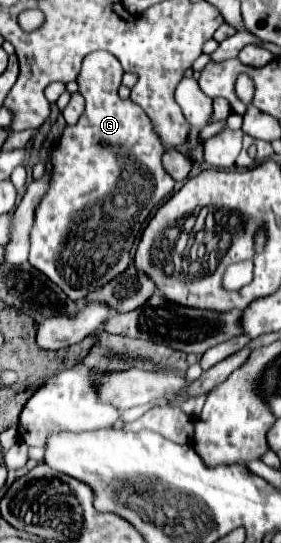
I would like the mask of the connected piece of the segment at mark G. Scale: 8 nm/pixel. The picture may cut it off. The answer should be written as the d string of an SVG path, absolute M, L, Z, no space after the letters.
M91 52L89 56L85 56L83 60L83 66L81 66L81 72L79 72L79 78L77 78L77 84L79 84L79 92L83 98L85 98L85 112L81 114L81 120L77 120L77 124L73 126L65 126L63 133L60 137L59 144L53 153L53 174L52 183L49 192L45 194L45 198L41 200L37 212L35 212L35 224L33 224L33 230L31 230L31 252L29 252L29 264L33 268L37 268L39 272L43 272L51 282L55 282L71 300L75 302L81 302L89 292L95 292L99 288L103 288L107 282L111 282L115 276L119 276L129 264L131 264L131 248L137 240L137 236L141 234L141 230L147 226L147 218L151 216L153 208L173 192L173 178L165 172L163 164L161 164L161 156L165 152L165 146L161 144L161 138L157 136L155 128L153 128L153 122L145 116L143 108L133 104L133 100L123 100L119 98L117 94L117 88L121 84L121 76L123 76L123 68L119 64L119 60L109 54L109 52Z

